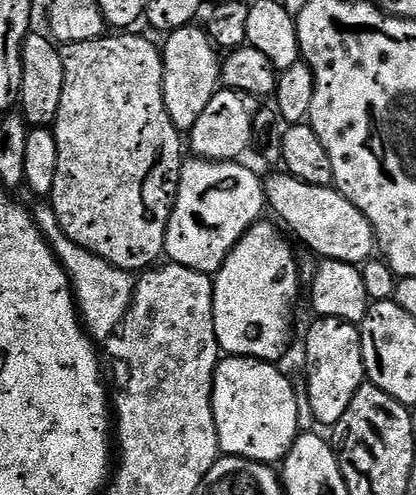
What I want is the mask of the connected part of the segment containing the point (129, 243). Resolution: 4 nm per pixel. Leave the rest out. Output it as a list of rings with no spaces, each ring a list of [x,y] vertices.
[[[106,34],[99,37],[98,40],[75,42],[61,48],[63,90],[59,98],[57,116],[51,125],[57,147],[57,165],[55,166],[51,203],[53,217],[57,220],[57,225],[65,231],[67,238],[71,238],[71,242],[83,246],[88,252],[94,252],[96,256],[115,266],[124,268],[130,274],[137,274],[156,265],[162,259],[165,251],[165,231],[169,225],[169,215],[173,212],[173,198],[177,194],[177,179],[181,176],[183,136],[171,122],[163,102],[163,90],[161,89],[163,66],[161,65],[160,47],[156,43],[153,45],[151,41],[144,40],[141,36],[129,35],[133,34]]]

